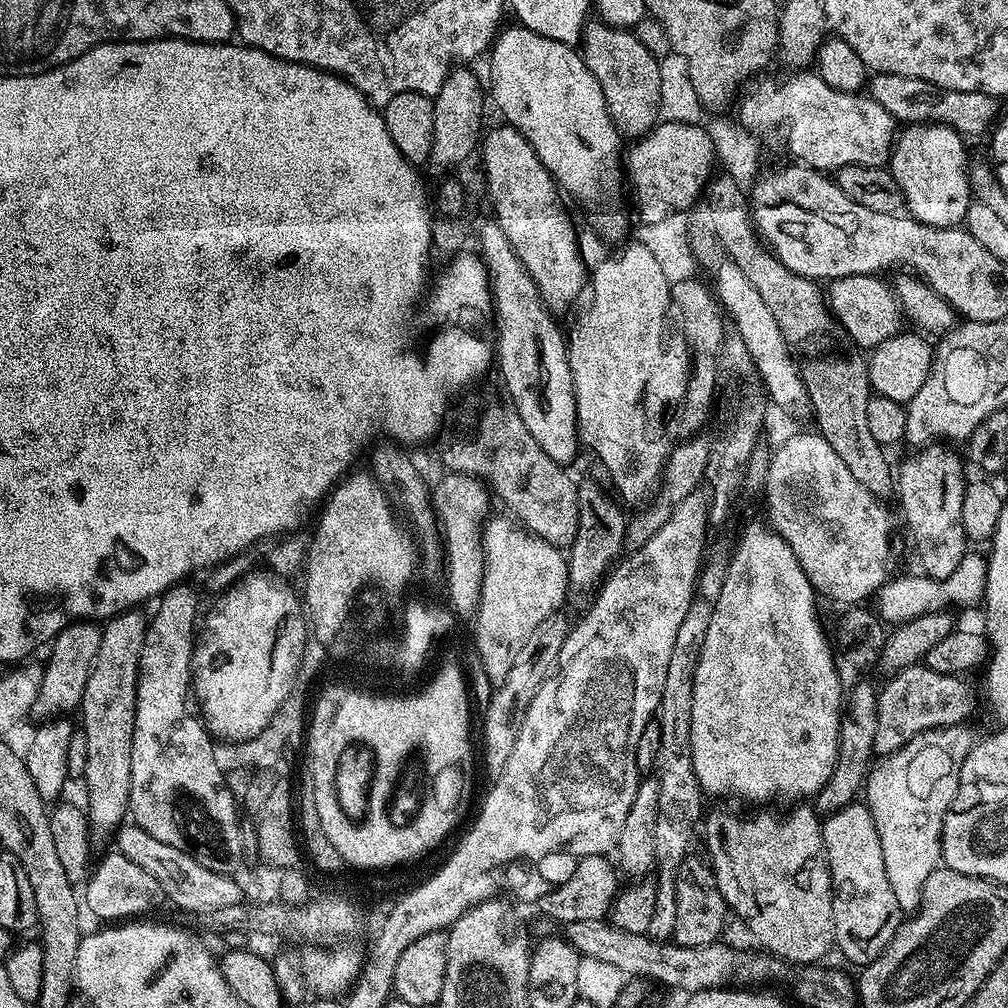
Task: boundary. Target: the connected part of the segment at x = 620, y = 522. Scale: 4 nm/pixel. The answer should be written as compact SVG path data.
M596 488L579 489L580 517L578 534L572 547L567 549L568 582L573 593L595 593L610 569L621 559L620 551L626 548L626 519Z

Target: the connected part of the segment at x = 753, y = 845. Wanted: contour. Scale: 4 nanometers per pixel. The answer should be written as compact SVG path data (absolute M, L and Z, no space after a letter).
M815 807L796 808L785 816L775 816L772 812L748 812L745 816L735 816L732 812L709 811L702 824L702 836L703 832L704 844L708 847L706 860L716 879L720 899L727 907L728 904L732 907L733 914L764 947L761 949L789 965L819 965L819 960L828 951L833 951L836 939L832 879L824 849L822 820Z

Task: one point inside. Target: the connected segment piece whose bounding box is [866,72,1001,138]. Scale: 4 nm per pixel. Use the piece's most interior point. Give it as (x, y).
(909, 100)

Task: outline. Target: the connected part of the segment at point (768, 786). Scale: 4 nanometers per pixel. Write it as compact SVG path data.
M763 519L752 520L748 529L740 536L732 558L727 559L725 580L722 592L714 606L713 617L706 631L706 640L702 642L701 658L697 673L694 674L693 718L690 727L690 744L693 750L694 772L704 794L712 796L738 796L742 800L772 800L775 796L785 796L788 800L796 800L799 796L815 797L816 793L826 786L830 774L834 774L834 762L838 758L838 734L840 733L840 713L846 695L845 685L840 685L840 672L826 644L820 620L816 617L816 600L818 593L806 578L798 558L794 558L794 550L786 546L786 542L771 527L766 526Z

